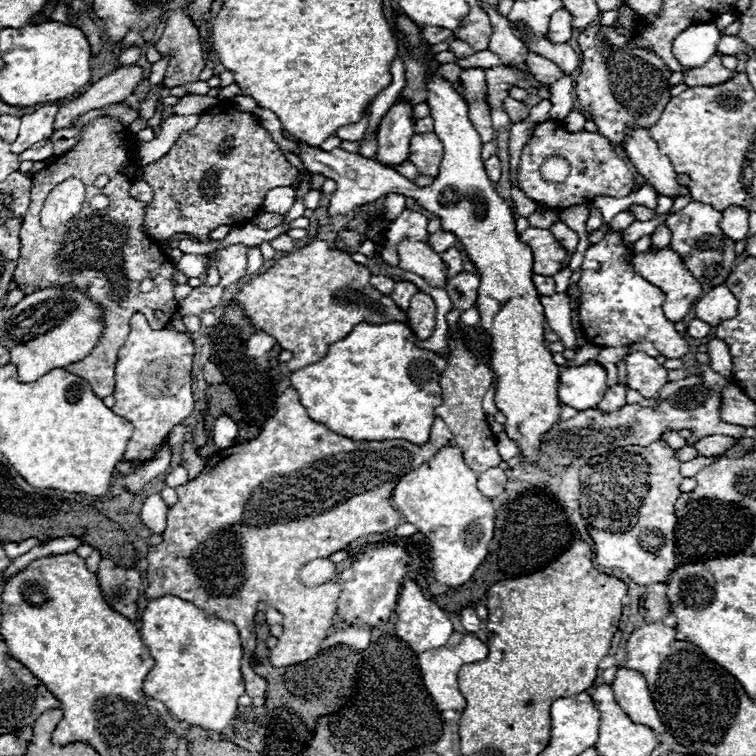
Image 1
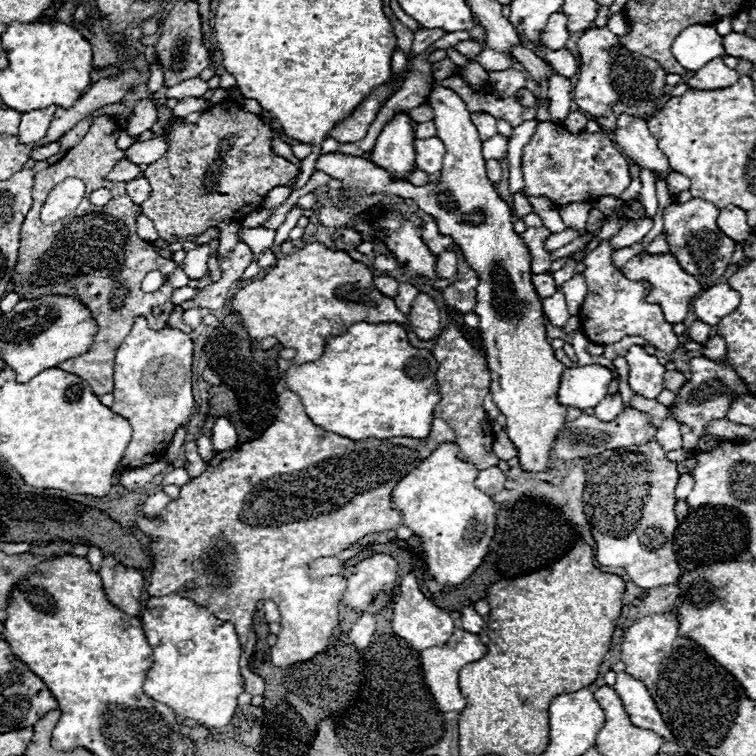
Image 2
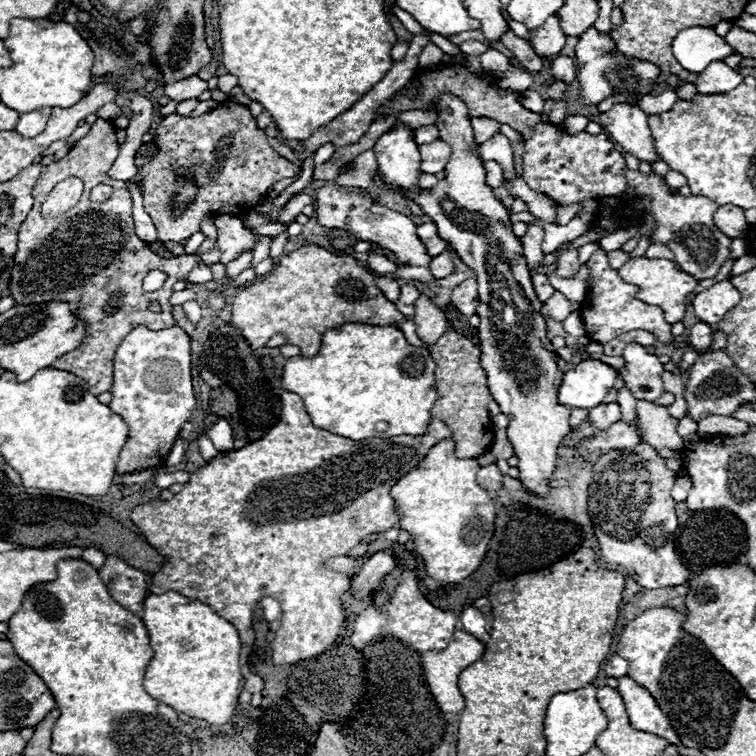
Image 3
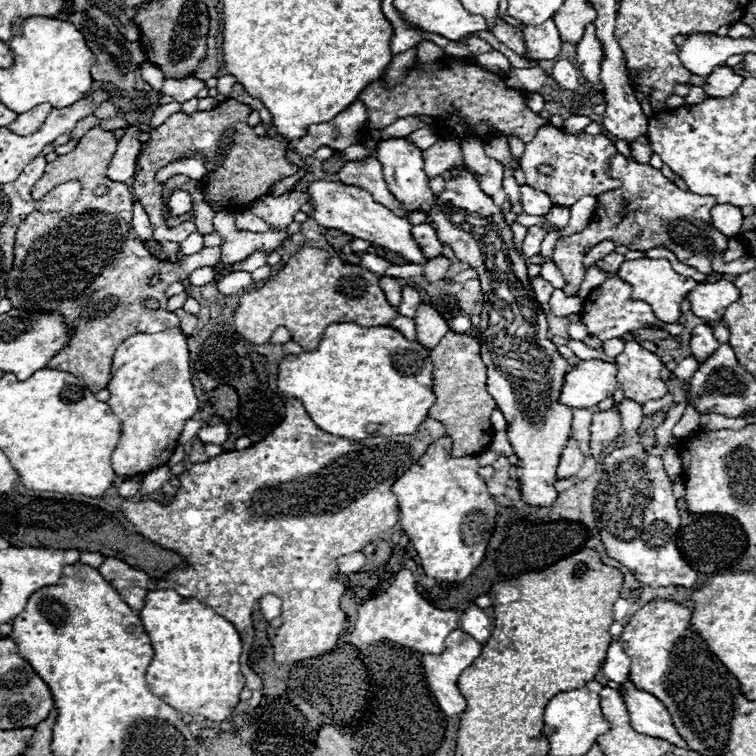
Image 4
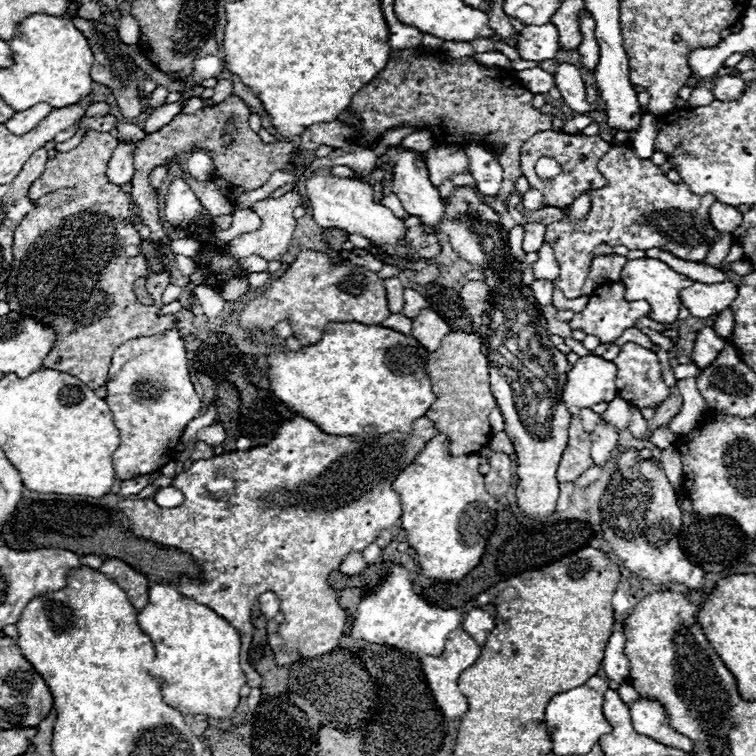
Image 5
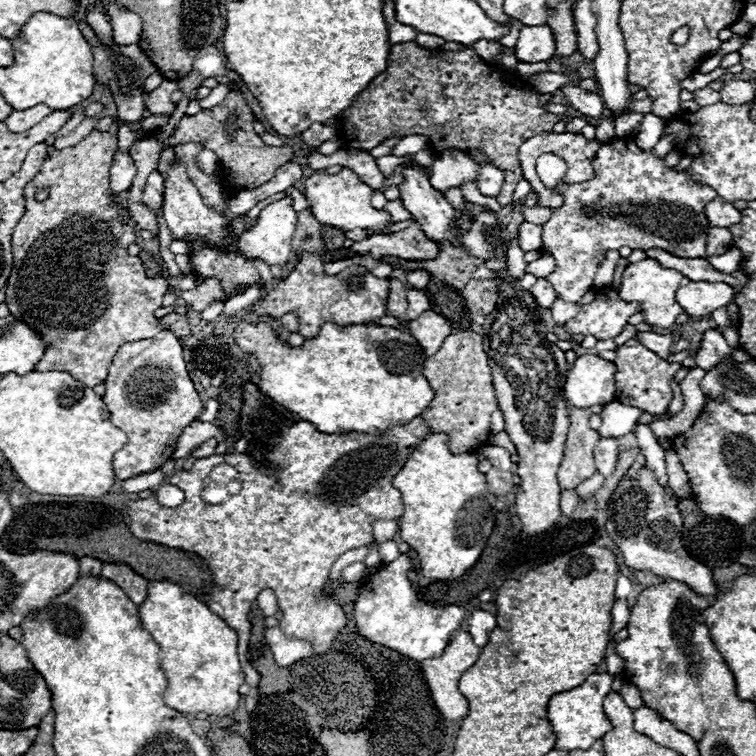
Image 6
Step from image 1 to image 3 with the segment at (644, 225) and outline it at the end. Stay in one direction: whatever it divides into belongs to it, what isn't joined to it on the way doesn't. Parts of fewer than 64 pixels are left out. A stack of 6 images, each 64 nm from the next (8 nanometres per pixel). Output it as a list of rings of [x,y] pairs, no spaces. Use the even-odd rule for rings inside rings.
[[[632,226],[632,228],[626,228],[624,232],[616,232],[616,234],[610,234],[610,236],[606,236],[606,238],[602,238],[600,242],[598,242],[598,246],[600,246],[600,250],[604,248],[604,252],[612,252],[612,250],[620,250],[620,246],[628,240],[628,238],[632,238],[634,234],[638,232],[638,226]]]

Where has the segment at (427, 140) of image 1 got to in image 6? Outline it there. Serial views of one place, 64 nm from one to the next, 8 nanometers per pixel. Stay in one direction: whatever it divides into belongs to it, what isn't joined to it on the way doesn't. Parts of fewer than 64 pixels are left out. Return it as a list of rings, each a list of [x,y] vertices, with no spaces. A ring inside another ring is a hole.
[[[444,152],[444,156],[434,156],[430,168],[430,184],[440,192],[460,188],[464,182],[478,178],[478,164],[470,156],[464,156],[464,152]]]

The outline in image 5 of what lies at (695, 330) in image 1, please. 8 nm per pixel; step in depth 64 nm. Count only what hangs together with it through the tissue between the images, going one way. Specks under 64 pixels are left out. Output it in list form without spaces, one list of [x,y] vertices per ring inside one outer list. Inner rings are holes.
[[[700,328],[694,344],[694,352],[692,352],[694,364],[700,370],[708,368],[716,360],[716,356],[724,350],[724,346],[726,346],[726,340],[720,338],[712,328]]]

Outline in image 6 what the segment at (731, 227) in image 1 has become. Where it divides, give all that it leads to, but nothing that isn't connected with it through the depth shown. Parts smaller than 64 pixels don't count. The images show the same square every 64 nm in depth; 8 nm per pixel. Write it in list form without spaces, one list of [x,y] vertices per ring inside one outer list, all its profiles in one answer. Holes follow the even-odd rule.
[[[716,196],[716,200],[710,200],[704,206],[704,214],[708,222],[718,228],[728,228],[740,220],[740,210],[736,210],[734,204],[722,200],[720,196]]]

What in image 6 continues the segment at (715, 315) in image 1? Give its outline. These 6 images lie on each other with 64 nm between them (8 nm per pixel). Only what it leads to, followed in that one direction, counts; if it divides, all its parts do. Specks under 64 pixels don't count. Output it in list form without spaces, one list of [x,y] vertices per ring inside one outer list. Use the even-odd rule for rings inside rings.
[[[692,282],[676,292],[678,304],[688,316],[704,316],[734,300],[734,290],[726,282]]]

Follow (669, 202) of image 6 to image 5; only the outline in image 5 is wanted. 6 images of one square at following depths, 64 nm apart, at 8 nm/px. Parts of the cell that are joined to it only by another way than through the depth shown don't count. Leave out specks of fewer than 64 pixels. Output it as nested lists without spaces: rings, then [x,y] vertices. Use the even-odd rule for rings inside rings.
[[[612,146],[598,162],[598,170],[606,178],[606,186],[598,190],[588,190],[586,194],[590,196],[590,212],[578,220],[572,222],[570,212],[562,210],[566,216],[560,222],[552,222],[546,226],[544,242],[552,246],[558,266],[560,266],[560,276],[554,280],[554,286],[562,290],[562,294],[572,300],[582,296],[582,286],[590,274],[590,264],[592,264],[592,252],[600,244],[608,244],[612,248],[616,246],[628,246],[630,250],[648,250],[648,248],[660,248],[666,250],[682,260],[692,260],[692,262],[704,262],[708,248],[716,236],[716,230],[710,224],[708,208],[716,200],[714,194],[694,194],[690,188],[680,180],[672,182],[668,176],[662,172],[660,166],[656,166],[650,158],[638,158],[634,154],[632,146]],[[542,156],[540,162],[536,162],[536,174],[538,174],[542,180],[554,180],[560,172],[562,172],[562,170],[560,170],[560,164],[558,164],[554,158]]]

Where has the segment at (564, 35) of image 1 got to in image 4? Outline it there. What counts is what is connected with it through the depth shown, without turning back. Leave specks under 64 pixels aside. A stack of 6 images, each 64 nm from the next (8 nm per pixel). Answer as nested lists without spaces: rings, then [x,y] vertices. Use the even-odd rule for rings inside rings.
[[[546,20],[540,26],[526,26],[524,44],[528,50],[528,58],[534,60],[554,60],[562,48],[562,40],[554,20]]]

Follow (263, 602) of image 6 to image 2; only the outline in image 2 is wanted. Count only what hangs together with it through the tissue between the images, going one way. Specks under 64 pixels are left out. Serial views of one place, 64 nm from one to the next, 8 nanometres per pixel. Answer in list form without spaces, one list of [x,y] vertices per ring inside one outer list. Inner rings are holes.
[[[264,600],[264,614],[266,614],[266,622],[268,622],[268,624],[280,622],[280,610],[278,610],[278,604],[276,604],[276,602]]]

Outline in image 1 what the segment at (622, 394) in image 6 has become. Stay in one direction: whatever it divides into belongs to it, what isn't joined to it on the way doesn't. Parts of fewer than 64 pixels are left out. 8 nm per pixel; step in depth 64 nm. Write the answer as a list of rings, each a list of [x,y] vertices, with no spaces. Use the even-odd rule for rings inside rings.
[[[632,352],[624,356],[628,368],[628,388],[638,390],[644,398],[656,398],[666,384],[668,370],[646,352]]]

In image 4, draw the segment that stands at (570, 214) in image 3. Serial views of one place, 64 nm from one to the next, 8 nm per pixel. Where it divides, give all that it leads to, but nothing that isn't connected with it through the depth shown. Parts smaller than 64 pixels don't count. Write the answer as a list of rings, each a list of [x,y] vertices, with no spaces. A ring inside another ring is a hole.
[[[554,206],[550,208],[548,214],[544,214],[542,218],[554,226],[564,226],[568,222],[568,216],[570,216],[570,210],[564,208],[564,206]]]

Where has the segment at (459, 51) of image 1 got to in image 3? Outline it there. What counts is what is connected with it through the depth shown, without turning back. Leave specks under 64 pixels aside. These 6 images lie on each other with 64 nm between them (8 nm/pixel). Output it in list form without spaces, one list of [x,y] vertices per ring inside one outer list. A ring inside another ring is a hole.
[[[468,40],[468,42],[462,42],[460,44],[460,50],[466,52],[466,54],[472,54],[472,56],[480,56],[488,50],[490,46],[484,44],[484,42],[478,42],[478,40]]]

